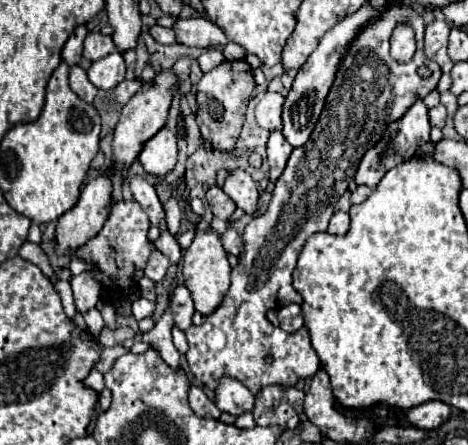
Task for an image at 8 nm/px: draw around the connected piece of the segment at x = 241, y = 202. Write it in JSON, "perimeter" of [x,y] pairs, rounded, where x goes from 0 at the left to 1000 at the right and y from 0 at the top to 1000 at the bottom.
{"perimeter":[[[504,380],[487,389],[487,398],[479,402],[479,434],[504,456],[504,465],[521,470],[530,483],[547,474],[547,456],[551,456],[547,411],[521,380]]]}

